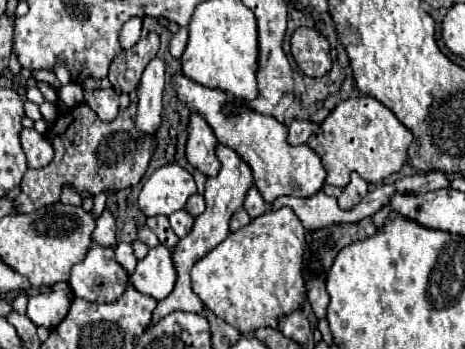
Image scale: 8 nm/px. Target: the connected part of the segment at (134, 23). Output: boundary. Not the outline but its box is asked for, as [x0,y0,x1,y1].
[120,16,142,48]

